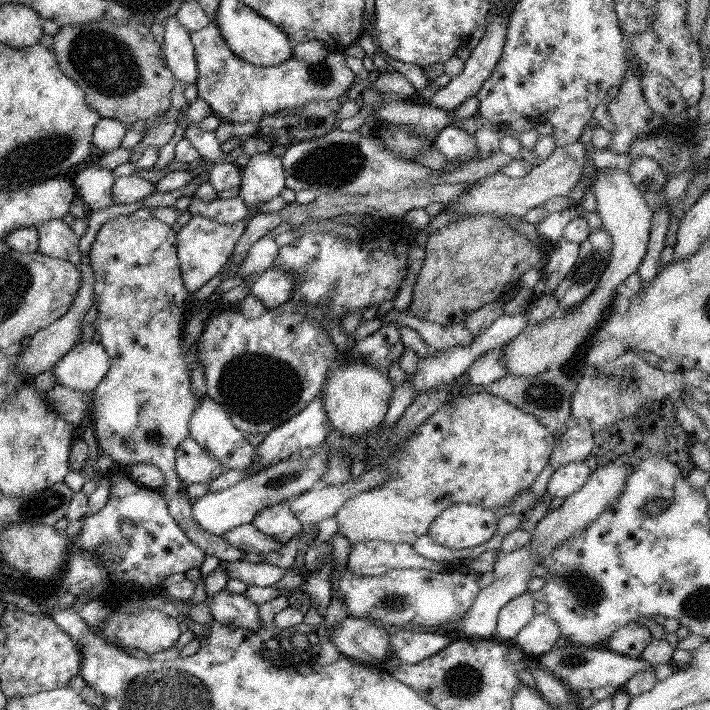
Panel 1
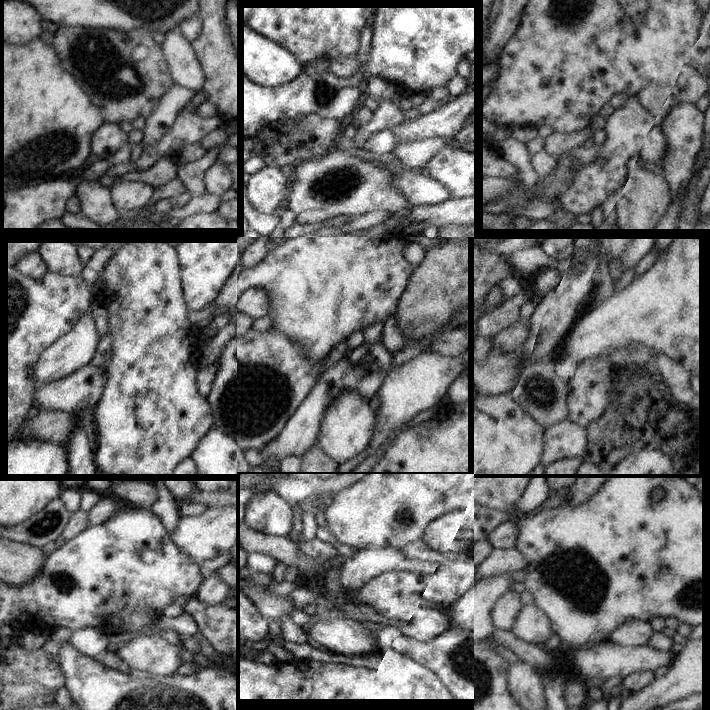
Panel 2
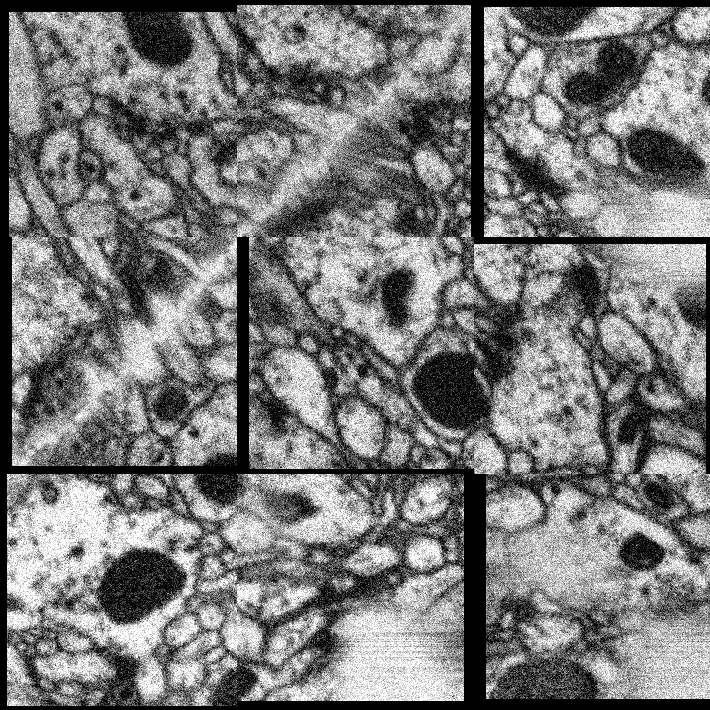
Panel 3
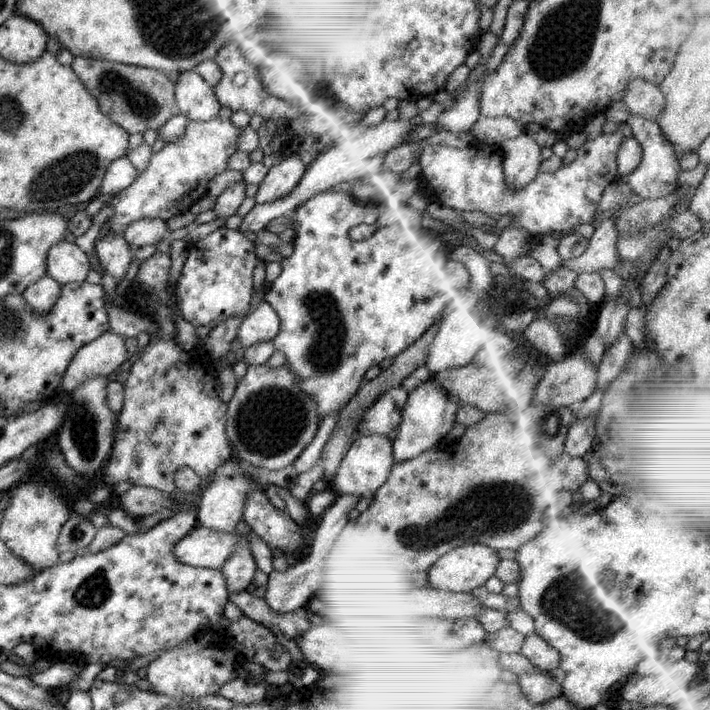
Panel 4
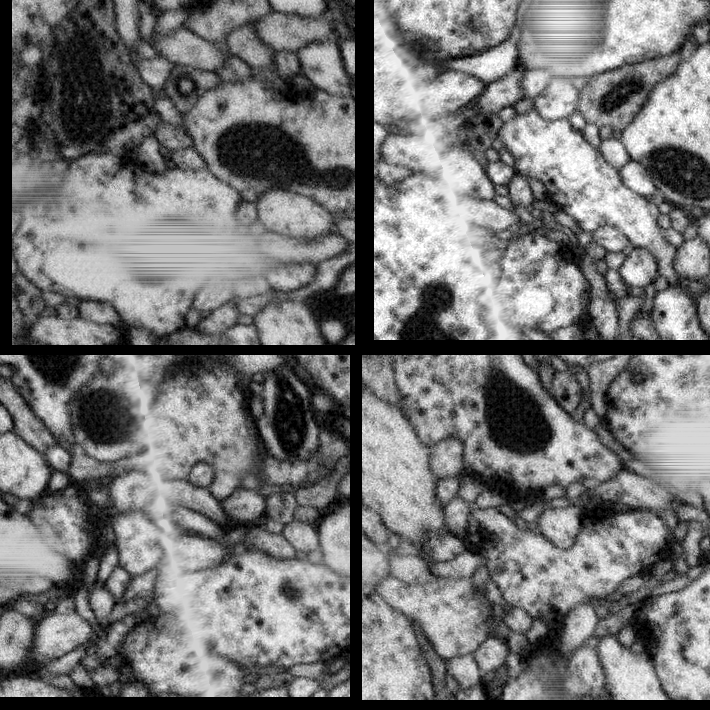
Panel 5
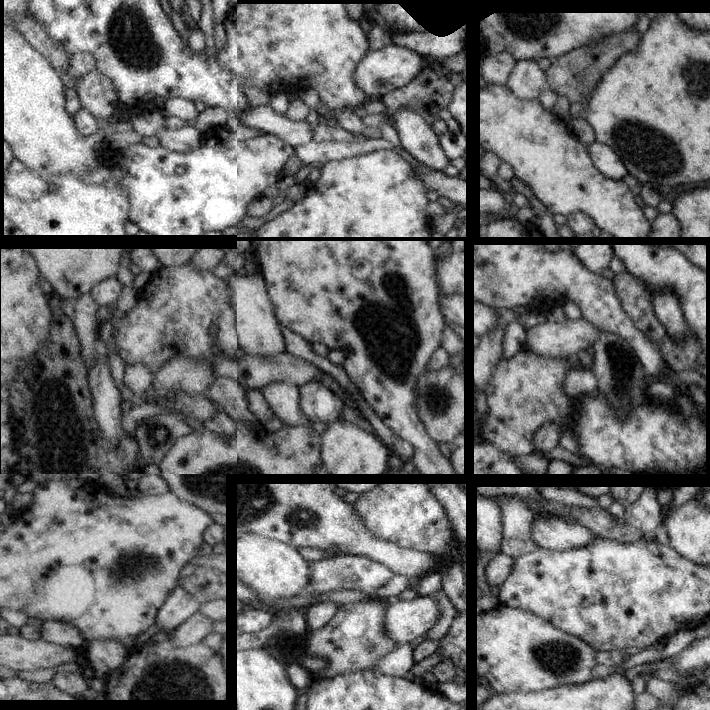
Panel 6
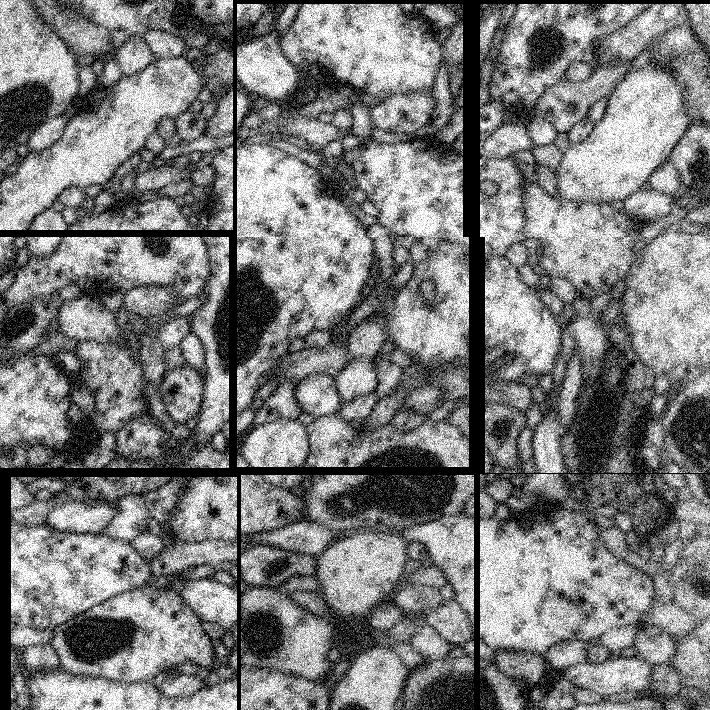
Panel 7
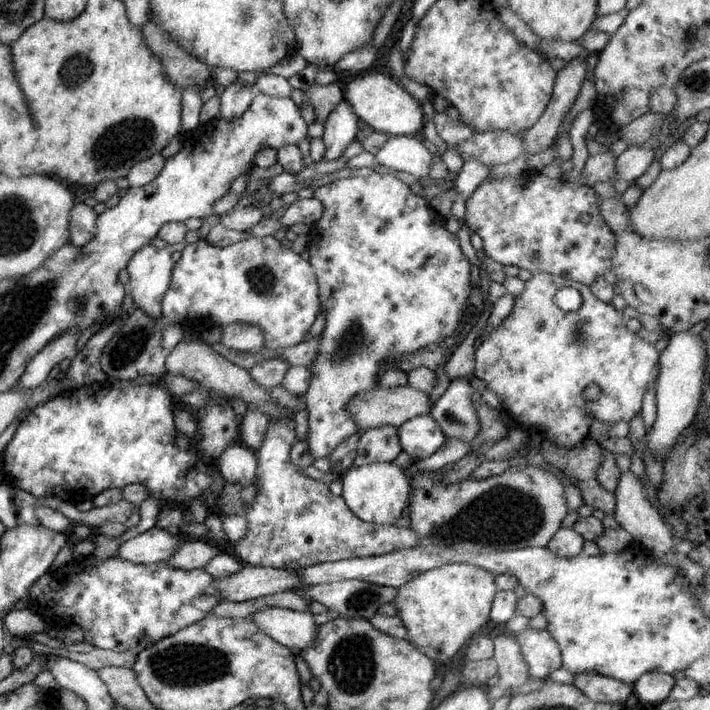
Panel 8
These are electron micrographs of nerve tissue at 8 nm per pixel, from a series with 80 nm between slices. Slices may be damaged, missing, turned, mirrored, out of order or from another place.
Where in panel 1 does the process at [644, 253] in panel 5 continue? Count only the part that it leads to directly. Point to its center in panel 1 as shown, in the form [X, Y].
[93, 185]

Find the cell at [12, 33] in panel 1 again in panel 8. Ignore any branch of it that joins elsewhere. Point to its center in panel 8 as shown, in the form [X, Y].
[67, 0]

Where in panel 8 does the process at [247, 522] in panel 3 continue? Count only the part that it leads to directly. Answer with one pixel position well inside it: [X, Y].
[440, 609]

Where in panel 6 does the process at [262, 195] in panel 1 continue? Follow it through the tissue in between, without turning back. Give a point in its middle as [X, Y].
[416, 137]

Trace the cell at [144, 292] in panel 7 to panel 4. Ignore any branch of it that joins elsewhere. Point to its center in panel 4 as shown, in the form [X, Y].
[261, 326]

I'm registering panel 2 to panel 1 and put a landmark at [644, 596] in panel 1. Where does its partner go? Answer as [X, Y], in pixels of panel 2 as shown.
[641, 588]

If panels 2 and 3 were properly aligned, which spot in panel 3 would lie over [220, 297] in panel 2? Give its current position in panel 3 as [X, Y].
[482, 290]

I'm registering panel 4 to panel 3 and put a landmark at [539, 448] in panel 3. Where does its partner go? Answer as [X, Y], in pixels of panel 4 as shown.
[173, 468]

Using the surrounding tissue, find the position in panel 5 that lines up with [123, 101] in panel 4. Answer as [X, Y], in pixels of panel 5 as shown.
[630, 101]

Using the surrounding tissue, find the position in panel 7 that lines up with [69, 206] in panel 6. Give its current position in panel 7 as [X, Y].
[593, 222]

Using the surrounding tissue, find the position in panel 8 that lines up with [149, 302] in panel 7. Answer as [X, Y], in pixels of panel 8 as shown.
[254, 338]

